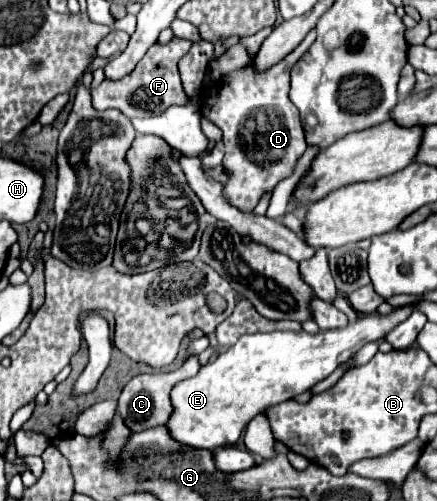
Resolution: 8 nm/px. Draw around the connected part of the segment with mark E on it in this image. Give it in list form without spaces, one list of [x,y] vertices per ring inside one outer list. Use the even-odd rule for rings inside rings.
[[[411,306],[393,310],[389,316],[361,316],[343,330],[327,330],[315,336],[307,332],[247,334],[235,346],[221,352],[215,362],[201,366],[197,376],[181,380],[171,390],[173,412],[167,430],[173,440],[191,448],[221,448],[235,444],[243,428],[265,408],[285,402],[327,378],[341,362],[355,354],[363,344],[383,338],[393,324],[411,314]],[[239,396],[239,410],[237,410]]]

